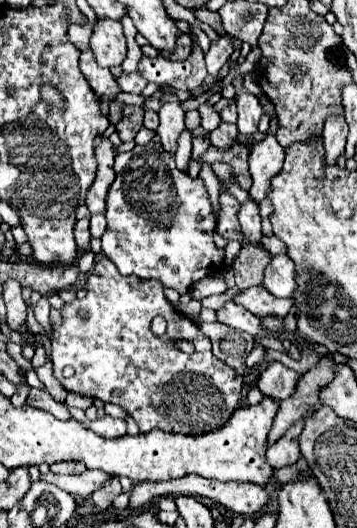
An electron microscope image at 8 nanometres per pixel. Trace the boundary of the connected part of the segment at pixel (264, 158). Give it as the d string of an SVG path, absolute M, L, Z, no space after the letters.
M265 135L261 143L255 143L249 155L249 171L253 175L253 185L251 185L251 197L259 203L271 185L271 177L283 169L283 157L285 149L275 141L273 135Z

